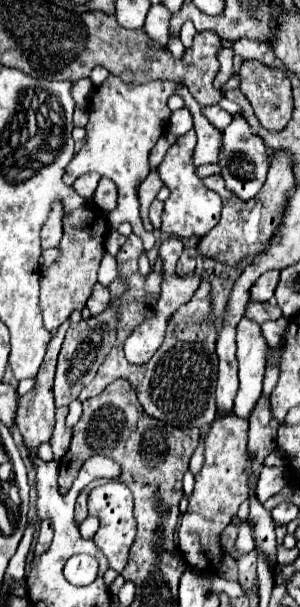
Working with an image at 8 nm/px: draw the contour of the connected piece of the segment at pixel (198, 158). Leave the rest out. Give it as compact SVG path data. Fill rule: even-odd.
M182 82L176 84L176 94L184 98L184 104L188 106L188 110L190 110L192 116L194 116L194 130L196 130L196 134L198 134L198 144L196 144L194 154L192 154L194 166L202 166L202 164L216 162L216 152L220 152L220 130L216 130L216 128L206 120L206 116L202 114L202 108L200 108L198 102L190 96L188 88L186 88Z

